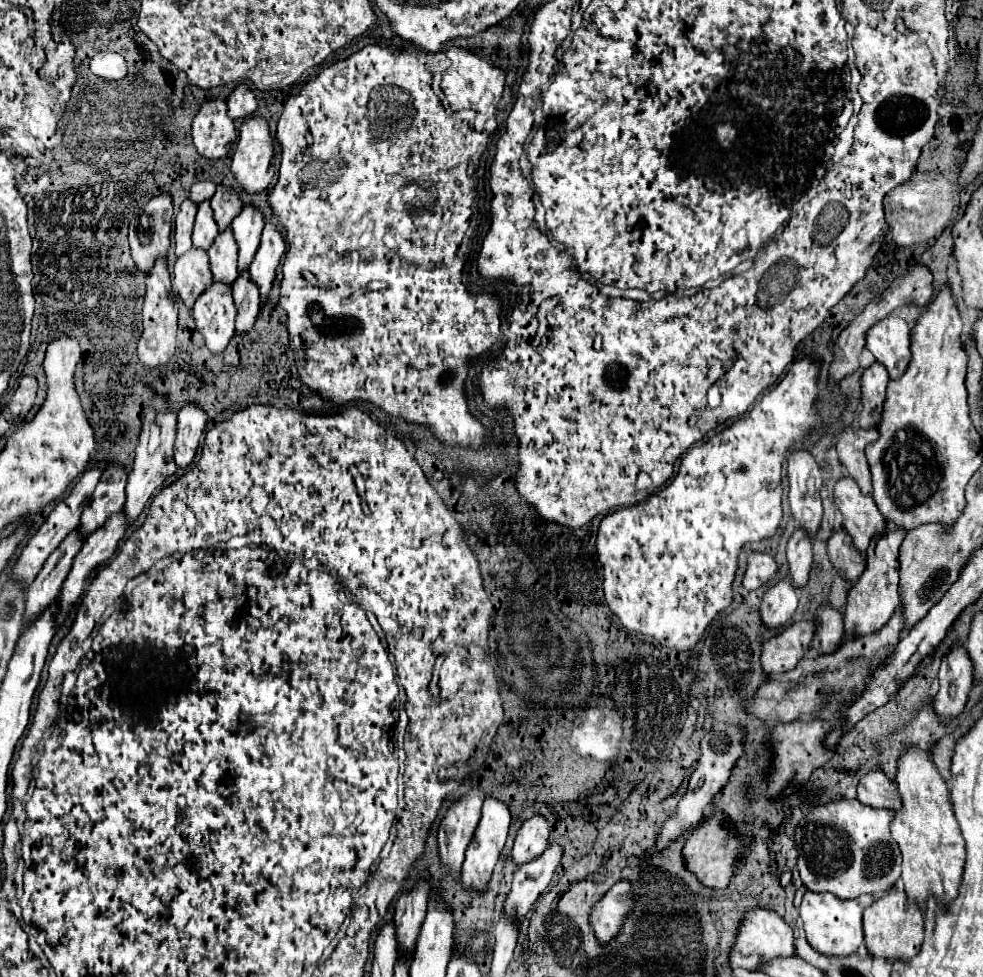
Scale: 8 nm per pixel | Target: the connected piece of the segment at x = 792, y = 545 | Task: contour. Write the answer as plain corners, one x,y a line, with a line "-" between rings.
796,529
786,545
786,555
790,563
790,577
794,587
802,587
808,581
812,565
812,539
804,529

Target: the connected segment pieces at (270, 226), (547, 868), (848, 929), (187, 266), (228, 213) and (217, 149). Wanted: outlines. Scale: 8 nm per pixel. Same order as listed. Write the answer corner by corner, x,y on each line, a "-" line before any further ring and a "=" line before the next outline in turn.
266,221
260,247
250,265
252,279
256,281
256,285
260,285
262,301
266,301
266,295
268,295
274,275
276,275
276,267
278,267
280,259
284,257
284,251
286,251
286,243
284,243
282,233
278,231
278,227
272,221
=
552,843
540,857
522,865
514,873
512,889
504,901
506,913
510,917
514,917
518,923
524,921
532,903
550,885
552,875
556,873
556,867
560,865
560,859
562,859
562,845
=
806,891
800,905
802,929
808,943
824,955
852,955
864,941
862,913
874,899
870,895
860,895
856,899
838,899
832,893
812,893
=
192,247
188,253
176,259
174,285
188,309
192,309
196,297
210,283
212,283
212,273
210,273
210,263
208,263
208,253
204,249
=
224,185
216,187
216,193
210,203
212,203
214,217
216,217
216,223
220,229
224,229
224,225
230,225
232,219
236,217
236,213
240,213
240,209
242,209
240,193
234,189
228,189
=
226,99
204,101
192,121
192,139
200,155
208,159
226,157
236,141
234,121
228,117

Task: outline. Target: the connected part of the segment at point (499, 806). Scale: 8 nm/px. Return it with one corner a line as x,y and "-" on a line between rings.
486,797
484,799
480,823
476,827
476,833
472,837
472,843
466,849
466,859
462,863
462,879
464,879
464,885
466,887
474,887
476,891
482,893
486,889
486,885
490,883
492,869
494,869
494,865
498,861
498,855
500,855
500,851
504,847
504,841
506,841
506,835
508,835
510,819
512,819
512,815
510,815
506,803
502,803
496,797

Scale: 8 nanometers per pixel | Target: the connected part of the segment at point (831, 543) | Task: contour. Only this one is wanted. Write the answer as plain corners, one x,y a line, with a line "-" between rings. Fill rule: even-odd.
844,529
832,531
828,539
828,557
834,569
852,583
864,571
864,555
852,545
852,537

